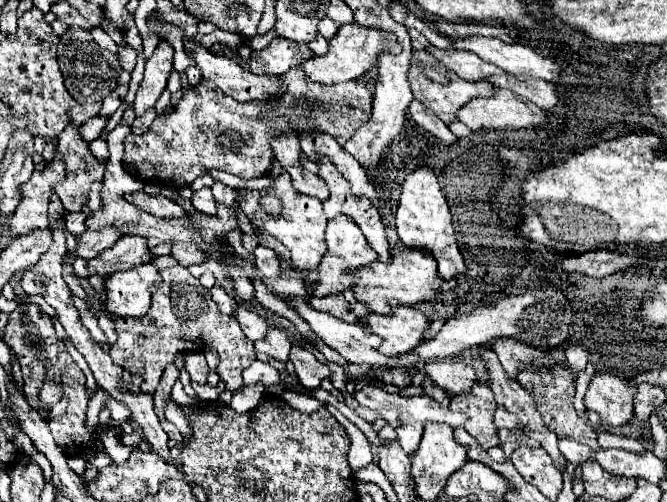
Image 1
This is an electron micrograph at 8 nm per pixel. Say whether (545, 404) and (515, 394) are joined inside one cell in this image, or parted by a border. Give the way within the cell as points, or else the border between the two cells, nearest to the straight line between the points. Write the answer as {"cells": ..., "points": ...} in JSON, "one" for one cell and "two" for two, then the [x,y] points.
{"cells":"two","points":[[516,379],[522,385],[522,388],[525,388],[532,395],[536,403],[536,410],[544,421],[544,426],[547,426],[548,430],[552,431]]}

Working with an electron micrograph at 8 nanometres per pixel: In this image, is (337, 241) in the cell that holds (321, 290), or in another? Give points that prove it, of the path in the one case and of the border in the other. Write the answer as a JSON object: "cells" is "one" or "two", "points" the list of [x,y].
{"cells":"one","points":[[343,264]]}

